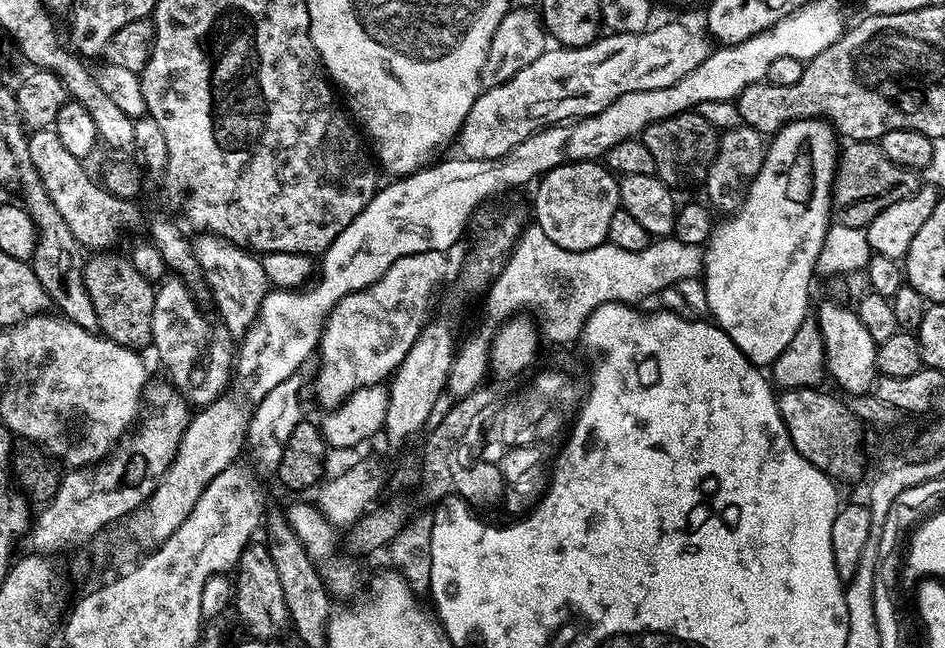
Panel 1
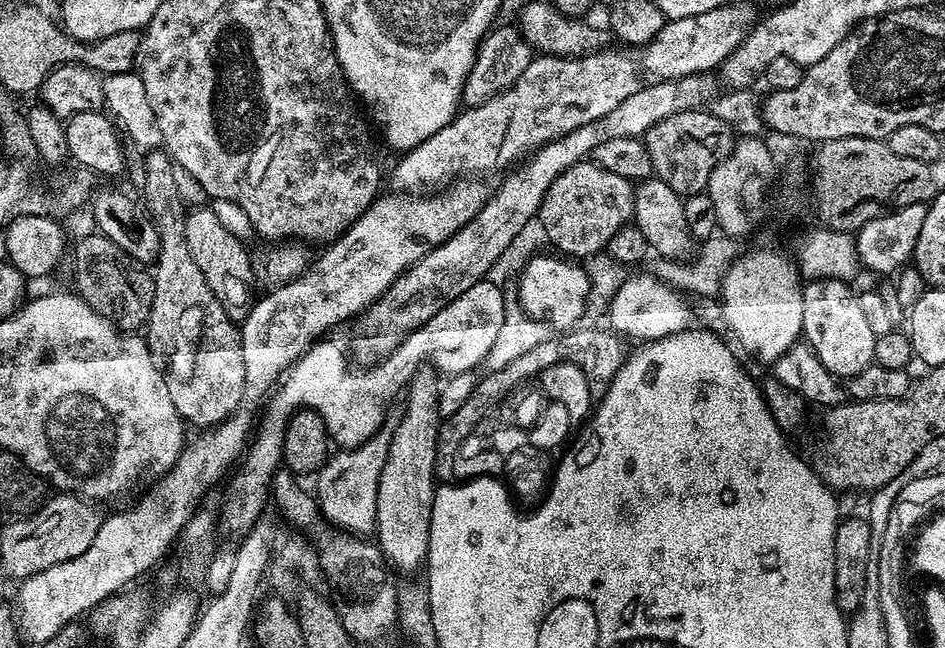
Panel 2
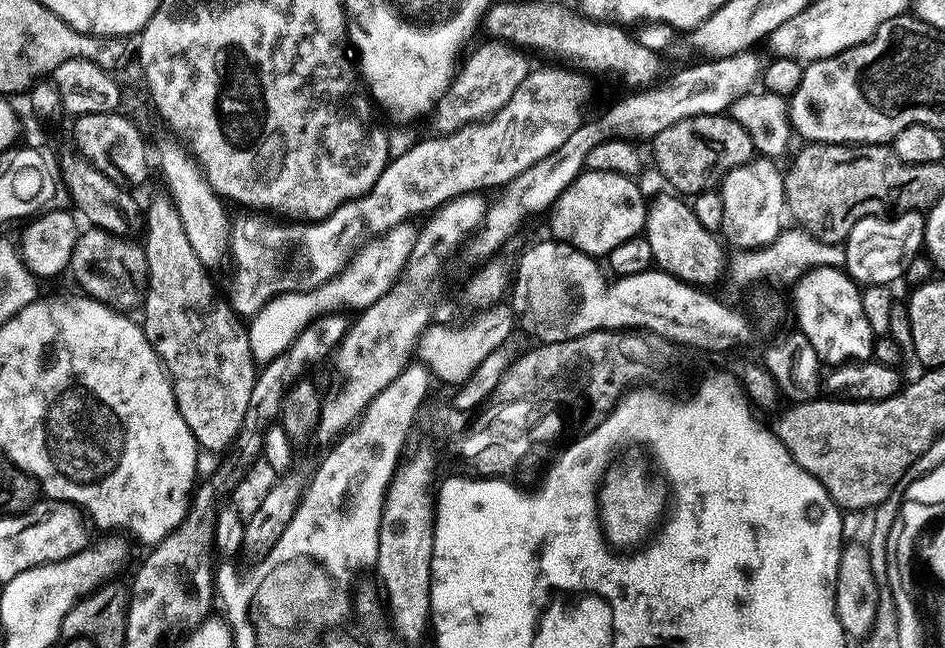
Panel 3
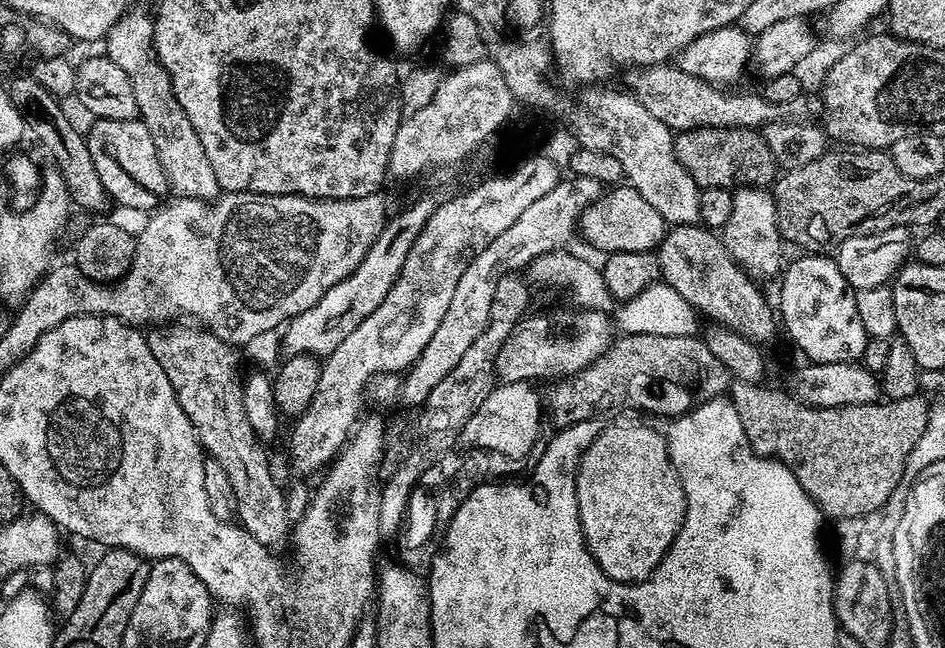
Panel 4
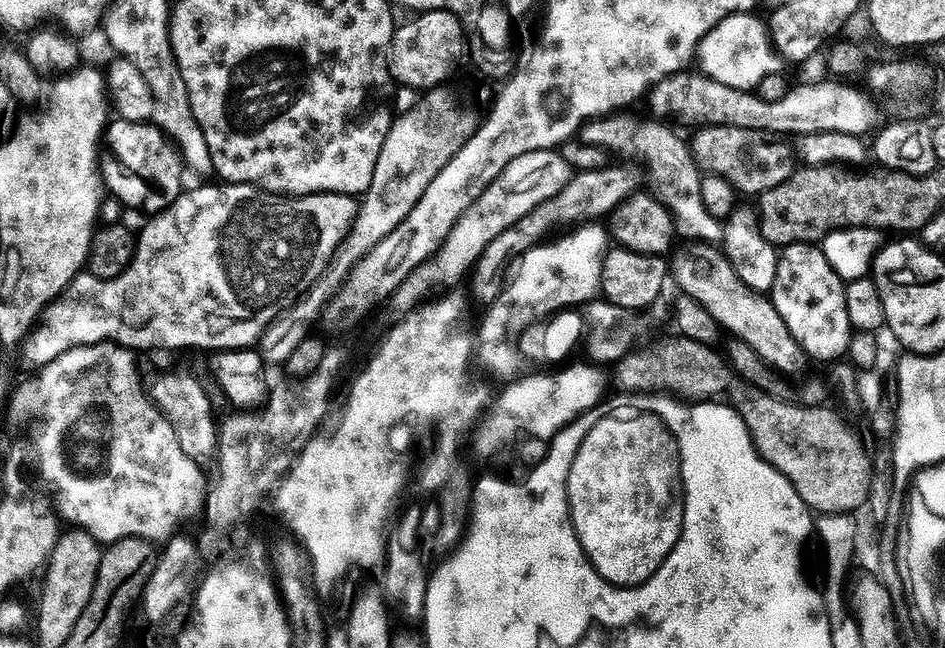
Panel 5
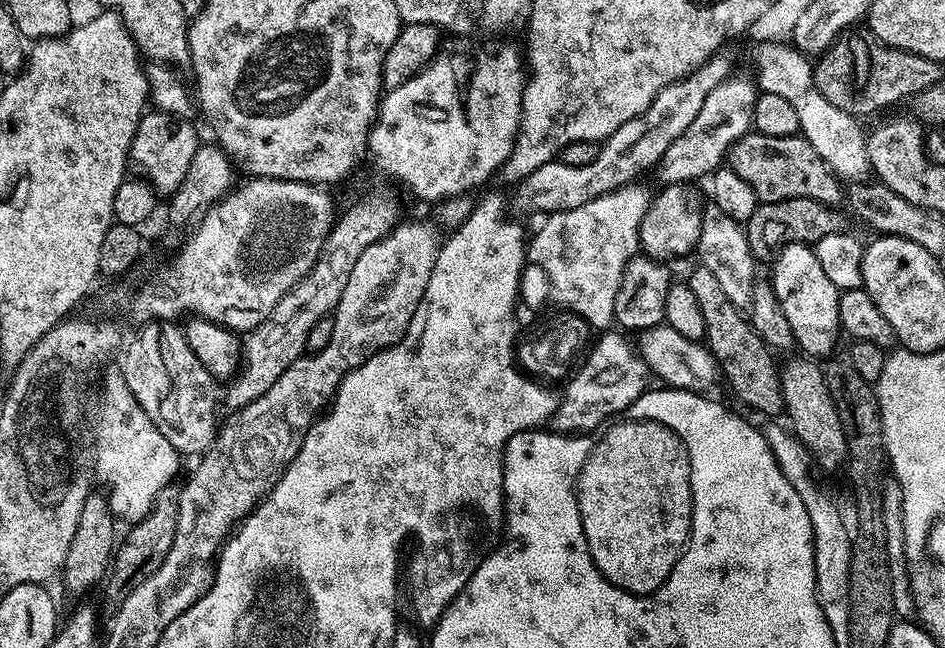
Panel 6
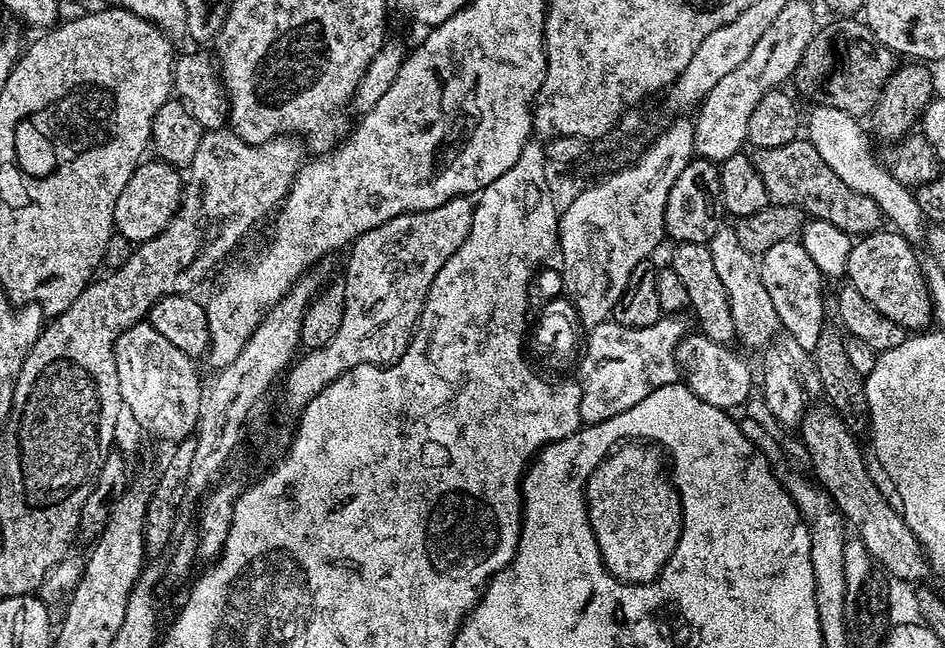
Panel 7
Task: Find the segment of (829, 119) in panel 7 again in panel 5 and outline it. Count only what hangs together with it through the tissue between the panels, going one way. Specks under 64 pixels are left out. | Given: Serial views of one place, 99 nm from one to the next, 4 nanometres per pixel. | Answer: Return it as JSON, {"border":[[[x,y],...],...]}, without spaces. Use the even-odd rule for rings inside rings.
{"border":[[[738,12],[728,16],[718,26],[707,32],[697,45],[699,71],[714,82],[722,82],[722,86],[734,86],[747,92],[759,89],[762,78],[783,73],[786,60],[776,50],[769,25],[759,20],[756,14]]]}

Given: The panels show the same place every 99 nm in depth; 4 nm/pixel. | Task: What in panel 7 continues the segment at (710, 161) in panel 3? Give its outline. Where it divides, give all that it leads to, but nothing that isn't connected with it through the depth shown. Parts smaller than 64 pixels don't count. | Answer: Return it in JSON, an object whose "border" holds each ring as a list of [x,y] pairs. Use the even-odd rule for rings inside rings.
{"border":[[[807,138],[791,140],[786,142],[786,146],[755,149],[751,157],[762,182],[766,182],[771,203],[794,206],[805,217],[830,222],[853,238],[866,236],[881,227],[878,202],[874,202],[874,198],[866,198],[866,194],[858,194],[858,190],[850,190],[850,186],[846,186],[846,182],[842,182],[826,162],[822,162],[822,154],[814,150]]]}

